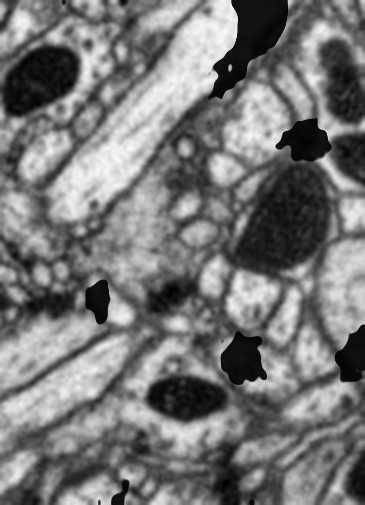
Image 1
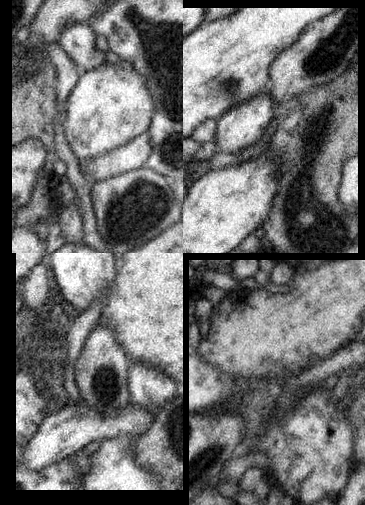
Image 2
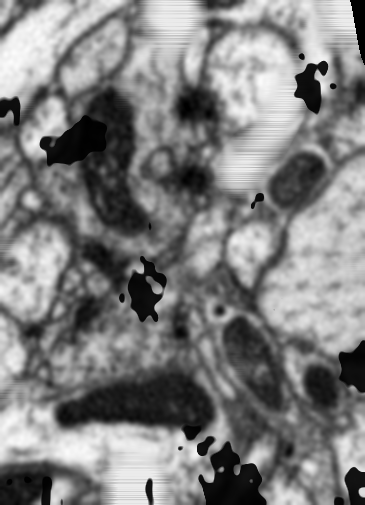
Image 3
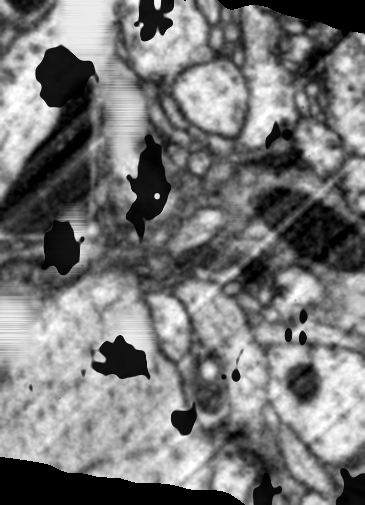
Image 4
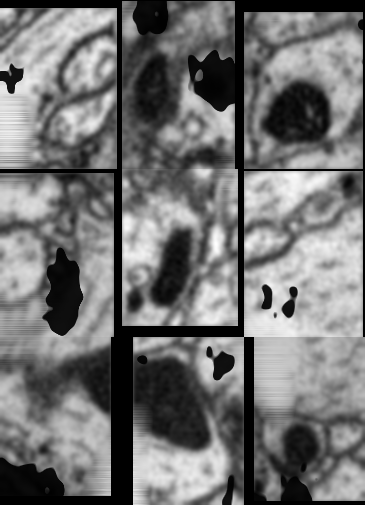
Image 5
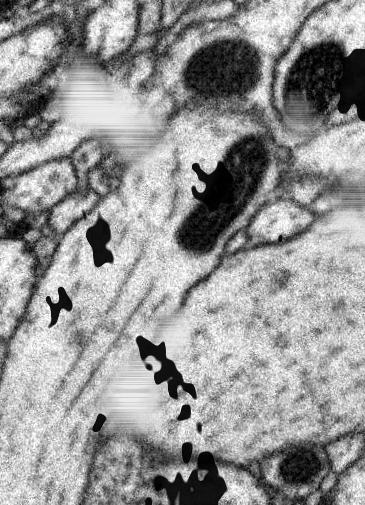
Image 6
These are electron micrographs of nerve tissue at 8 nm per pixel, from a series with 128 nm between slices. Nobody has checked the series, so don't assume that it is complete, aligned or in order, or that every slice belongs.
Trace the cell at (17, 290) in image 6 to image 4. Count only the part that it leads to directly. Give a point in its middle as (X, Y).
(214, 97)

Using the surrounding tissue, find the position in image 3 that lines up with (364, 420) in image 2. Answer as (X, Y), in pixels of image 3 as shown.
(218, 409)

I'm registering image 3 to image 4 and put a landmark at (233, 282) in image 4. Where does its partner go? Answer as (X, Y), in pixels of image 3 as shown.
(189, 194)

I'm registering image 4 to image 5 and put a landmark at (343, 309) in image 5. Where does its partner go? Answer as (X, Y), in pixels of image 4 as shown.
(103, 406)

